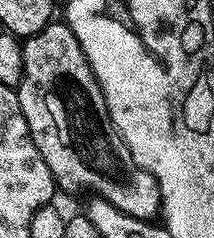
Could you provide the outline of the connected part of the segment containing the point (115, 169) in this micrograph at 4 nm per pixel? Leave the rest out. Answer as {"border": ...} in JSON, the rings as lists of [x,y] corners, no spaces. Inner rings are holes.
{"border":[[[49,22],[38,33],[23,39],[22,47],[24,75],[16,90],[16,99],[20,101],[22,116],[28,125],[28,135],[38,148],[46,168],[50,168],[57,187],[63,191],[77,186],[80,190],[89,190],[89,195],[109,202],[114,208],[118,208],[118,212],[126,212],[126,216],[155,219],[160,205],[160,189],[156,186],[156,179],[148,171],[132,165],[119,137],[112,129],[111,122],[108,121],[108,110],[104,107],[104,97],[94,72],[67,22]]]}

